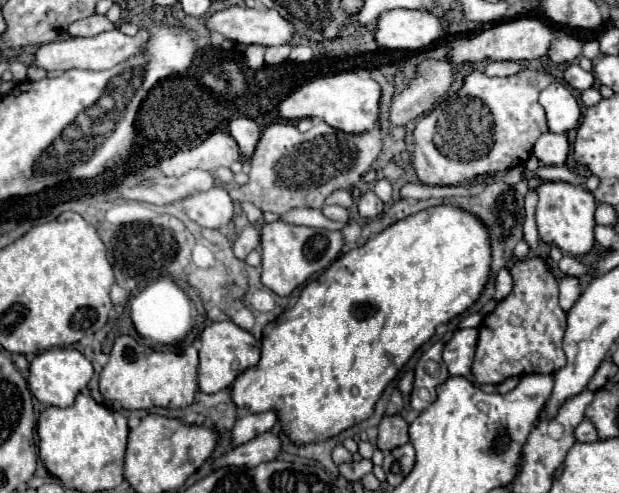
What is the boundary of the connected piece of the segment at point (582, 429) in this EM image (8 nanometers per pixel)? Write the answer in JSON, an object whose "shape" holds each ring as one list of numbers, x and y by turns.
{"shape":[[585,418,585,420,575,428,575,438,577,438,577,442,595,442,595,440,599,440,595,424,593,424,589,418]]}

